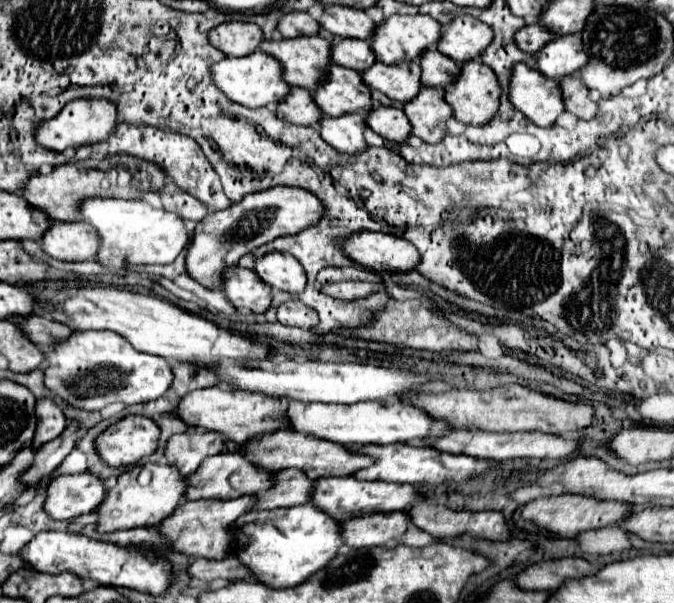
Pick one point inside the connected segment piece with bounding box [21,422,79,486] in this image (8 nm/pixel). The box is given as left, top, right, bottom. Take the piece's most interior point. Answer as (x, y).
(47, 457)

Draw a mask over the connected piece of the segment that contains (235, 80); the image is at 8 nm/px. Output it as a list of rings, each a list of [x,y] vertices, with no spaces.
[[[261,50],[243,56],[243,58],[223,58],[221,62],[213,64],[211,68],[213,74],[213,82],[215,86],[227,94],[227,98],[231,98],[237,104],[243,104],[247,108],[263,108],[269,104],[279,104],[279,100],[283,100],[291,86],[287,82],[283,82],[283,68],[279,66],[277,58],[271,58],[271,54],[263,54]]]

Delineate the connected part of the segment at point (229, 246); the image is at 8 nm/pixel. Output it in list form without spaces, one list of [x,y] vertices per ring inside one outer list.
[[[275,186],[263,192],[247,194],[241,202],[227,210],[207,214],[195,226],[193,242],[187,248],[187,274],[205,288],[223,290],[223,272],[237,266],[245,254],[251,254],[259,246],[273,242],[279,236],[297,234],[309,226],[315,226],[323,218],[323,204],[315,194],[293,186]]]

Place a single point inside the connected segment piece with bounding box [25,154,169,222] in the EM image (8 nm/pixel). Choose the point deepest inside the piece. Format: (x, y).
(59, 193)

